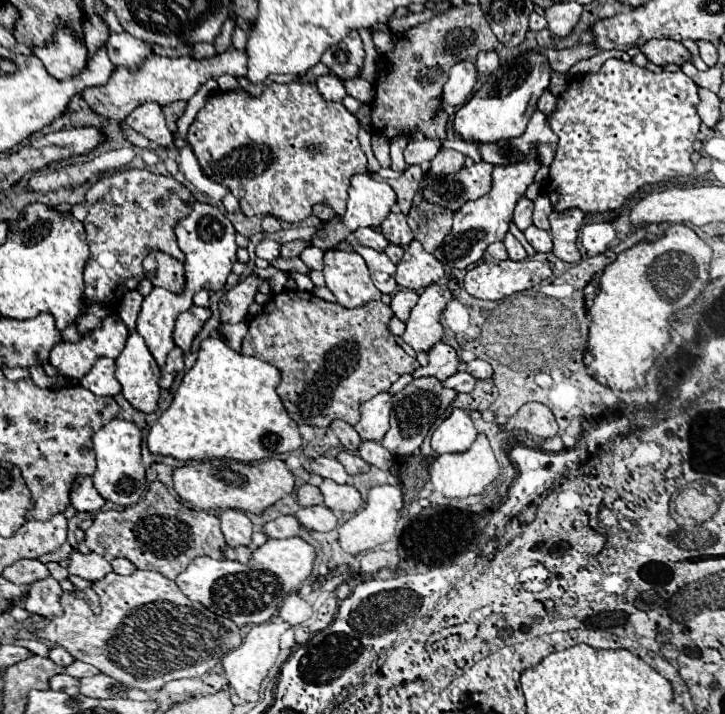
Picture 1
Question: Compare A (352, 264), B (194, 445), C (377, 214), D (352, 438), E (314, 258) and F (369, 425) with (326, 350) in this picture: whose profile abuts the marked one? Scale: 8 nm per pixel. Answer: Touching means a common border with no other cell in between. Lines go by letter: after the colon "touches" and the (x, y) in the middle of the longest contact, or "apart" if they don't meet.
A: touches (358, 306)
B: touches (276, 386)
C: apart
D: touches (343, 420)
E: apart
F: touches (366, 401)

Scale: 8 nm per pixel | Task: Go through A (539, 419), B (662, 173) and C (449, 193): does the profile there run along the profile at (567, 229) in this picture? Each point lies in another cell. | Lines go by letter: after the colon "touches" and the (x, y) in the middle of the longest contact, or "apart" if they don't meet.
A: apart
B: touches (571, 209)
C: apart

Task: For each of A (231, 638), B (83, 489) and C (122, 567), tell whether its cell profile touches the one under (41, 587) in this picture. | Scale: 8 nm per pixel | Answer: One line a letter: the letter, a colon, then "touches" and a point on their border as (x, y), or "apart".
A: touches (61, 608)
B: apart
C: apart

